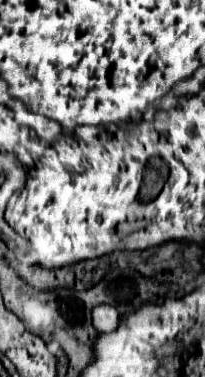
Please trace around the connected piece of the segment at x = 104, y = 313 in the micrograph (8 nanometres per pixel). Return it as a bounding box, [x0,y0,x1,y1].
[92,304,120,332]

